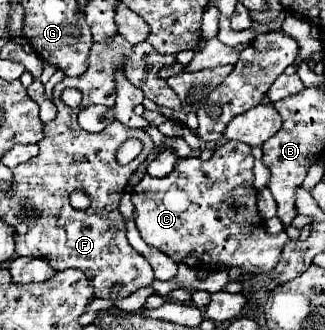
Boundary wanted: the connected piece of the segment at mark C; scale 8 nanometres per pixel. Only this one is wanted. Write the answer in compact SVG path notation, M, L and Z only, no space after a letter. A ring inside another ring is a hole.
M228 141L214 151L208 161L198 157L180 159L168 177L156 179L146 175L132 191L132 203L136 209L136 225L142 239L172 257L176 263L184 263L196 271L220 271L226 267L240 267L250 273L270 273L280 259L282 247L288 243L286 231L270 235L264 229L264 221L256 209L256 187L254 187L254 157L250 145L240 141Z

